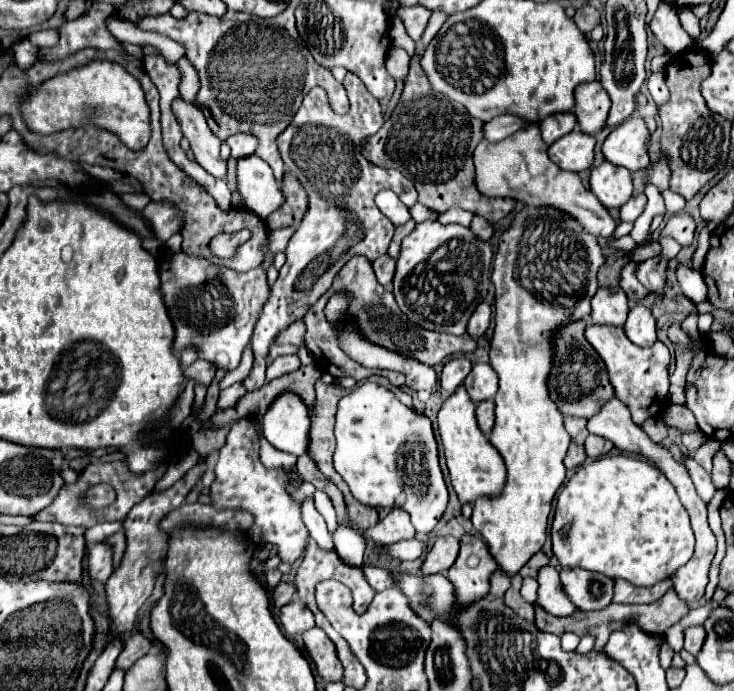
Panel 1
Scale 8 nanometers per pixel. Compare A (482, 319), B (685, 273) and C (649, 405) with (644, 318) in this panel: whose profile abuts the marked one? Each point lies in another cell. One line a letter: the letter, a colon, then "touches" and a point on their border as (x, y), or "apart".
A: apart
B: apart
C: touches (633, 342)

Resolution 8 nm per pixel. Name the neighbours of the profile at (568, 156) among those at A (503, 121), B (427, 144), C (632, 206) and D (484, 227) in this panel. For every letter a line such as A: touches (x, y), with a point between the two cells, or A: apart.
A: apart
B: apart
C: apart
D: apart

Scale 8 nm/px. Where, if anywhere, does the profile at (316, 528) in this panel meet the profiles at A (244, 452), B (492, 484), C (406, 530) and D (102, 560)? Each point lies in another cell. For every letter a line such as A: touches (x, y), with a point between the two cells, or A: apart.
A: touches (303, 520)
B: apart
C: apart
D: apart

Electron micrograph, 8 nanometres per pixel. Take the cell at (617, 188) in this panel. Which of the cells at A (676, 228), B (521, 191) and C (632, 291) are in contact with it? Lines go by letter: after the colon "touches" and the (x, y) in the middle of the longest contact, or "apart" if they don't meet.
A: apart
B: touches (599, 201)
C: apart

